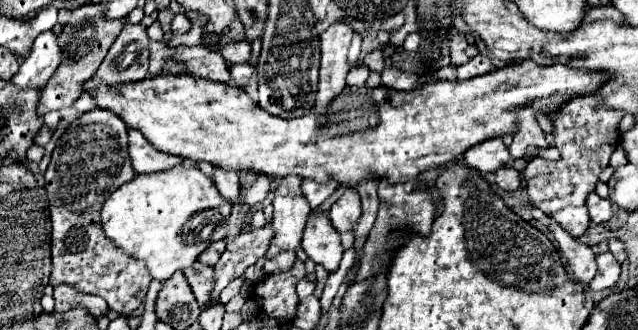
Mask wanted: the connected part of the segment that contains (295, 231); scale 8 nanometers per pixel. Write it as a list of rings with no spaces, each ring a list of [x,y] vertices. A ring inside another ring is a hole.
[[[296,175],[284,177],[274,191],[274,217],[270,221],[274,237],[270,239],[264,255],[266,259],[272,259],[282,251],[296,251],[300,247],[302,231],[312,211],[308,201],[302,197],[300,181],[302,179]]]

